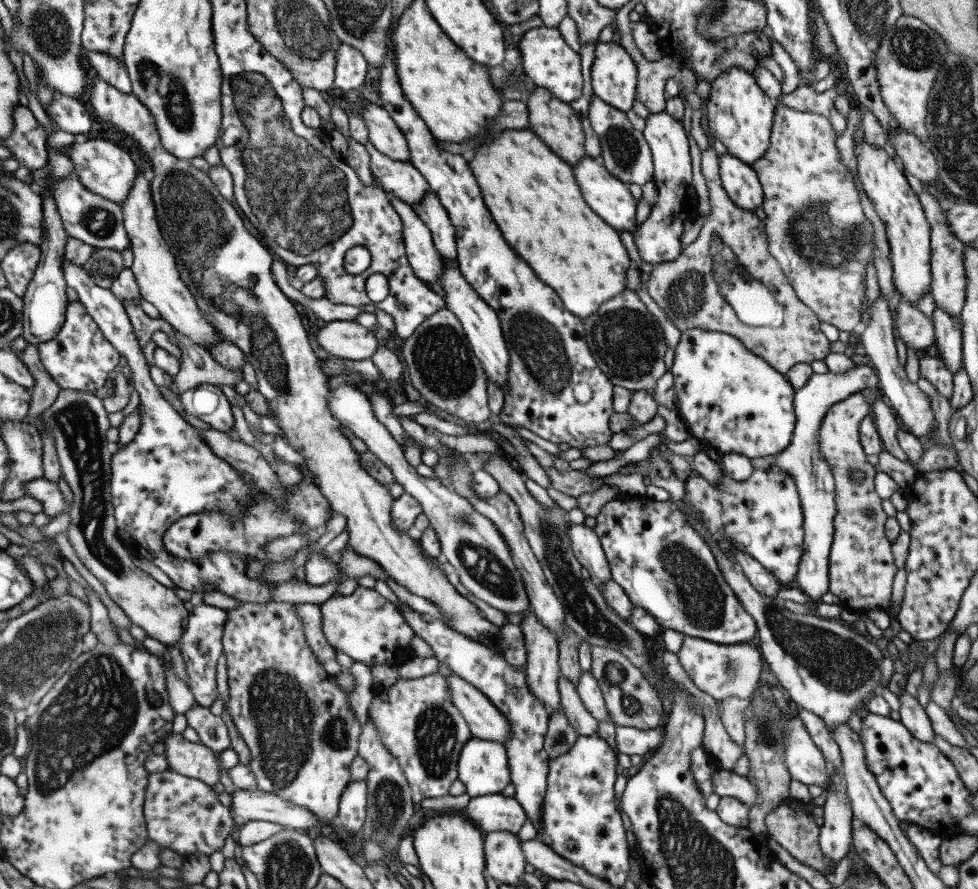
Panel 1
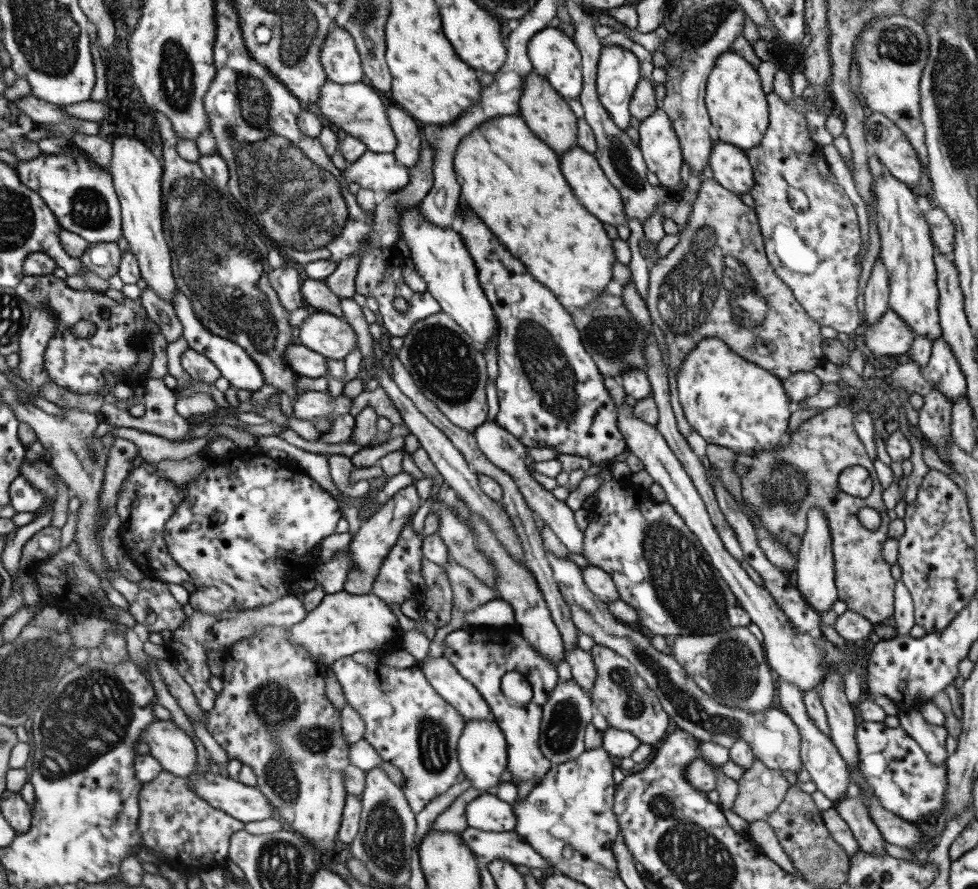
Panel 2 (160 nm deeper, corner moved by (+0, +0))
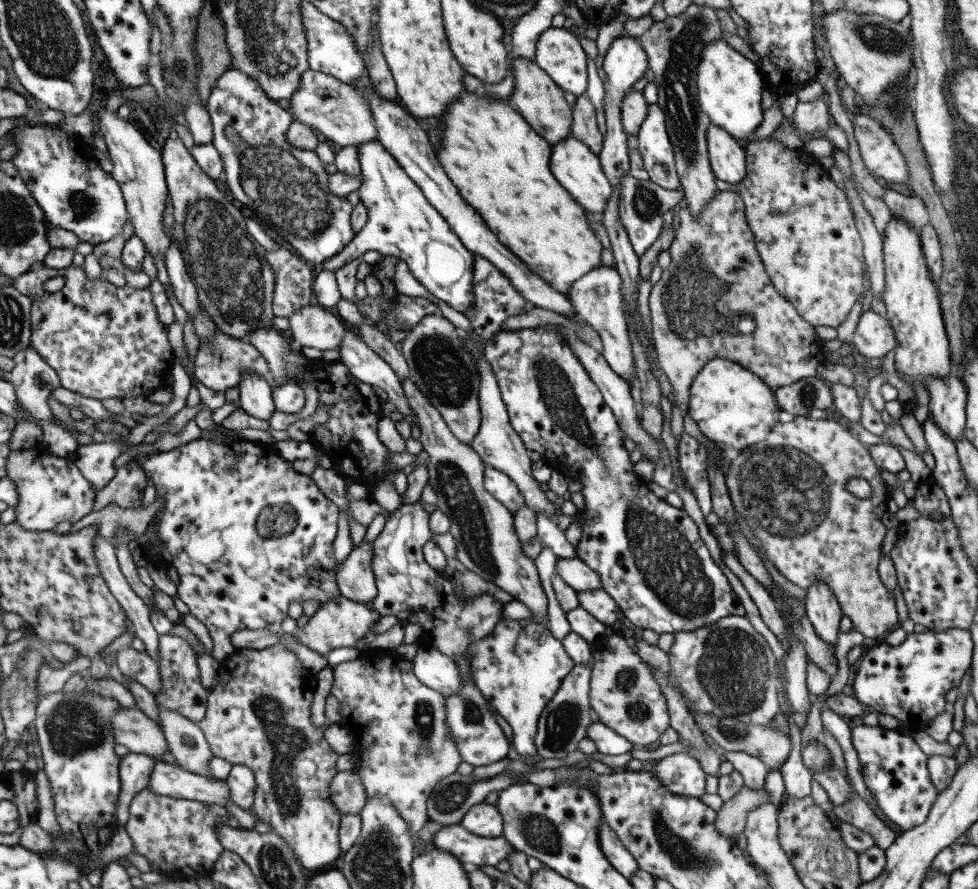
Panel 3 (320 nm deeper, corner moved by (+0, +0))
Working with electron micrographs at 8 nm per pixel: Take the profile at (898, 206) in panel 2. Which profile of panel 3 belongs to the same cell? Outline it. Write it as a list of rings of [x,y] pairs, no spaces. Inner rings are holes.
[[[891,214],[885,225],[884,236],[881,238],[884,264],[884,289],[882,292],[885,307],[884,318],[887,319],[893,330],[897,344],[893,347],[894,369],[899,374],[911,376],[913,380],[921,382],[923,388],[927,390],[924,376],[938,378],[951,373],[951,356],[939,306],[938,290],[936,285],[931,282],[929,271],[925,266],[918,235],[909,225],[905,225],[902,218]]]

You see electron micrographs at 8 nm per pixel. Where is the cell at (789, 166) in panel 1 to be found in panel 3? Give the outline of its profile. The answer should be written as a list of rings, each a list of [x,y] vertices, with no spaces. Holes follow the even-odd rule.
[[[768,134],[765,138],[747,142],[744,147],[745,178],[741,182],[737,182],[737,190],[741,197],[741,202],[744,204],[744,217],[749,225],[751,234],[753,235],[754,247],[758,252],[759,258],[764,266],[764,271],[767,273],[772,287],[797,311],[797,314],[811,327],[827,326],[836,329],[843,320],[845,320],[851,306],[855,304],[858,295],[866,288],[863,282],[863,263],[862,242],[859,236],[854,220],[852,210],[848,205],[848,201],[843,192],[835,186],[830,180],[830,176],[823,167],[819,165],[817,160],[809,153],[806,153],[801,147],[787,148],[783,146],[772,134]]]

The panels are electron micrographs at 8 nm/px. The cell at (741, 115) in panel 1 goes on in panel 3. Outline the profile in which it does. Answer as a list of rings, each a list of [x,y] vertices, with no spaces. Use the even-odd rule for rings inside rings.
[[[721,39],[705,43],[697,68],[697,100],[710,124],[721,127],[738,142],[746,138],[763,120],[760,108],[764,83],[758,67]]]

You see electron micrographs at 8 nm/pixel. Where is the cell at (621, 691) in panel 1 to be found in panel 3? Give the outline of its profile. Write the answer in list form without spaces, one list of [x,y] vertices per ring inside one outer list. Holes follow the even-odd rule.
[[[619,635],[602,637],[592,652],[588,701],[598,720],[636,747],[650,745],[669,728],[666,698],[650,670]]]

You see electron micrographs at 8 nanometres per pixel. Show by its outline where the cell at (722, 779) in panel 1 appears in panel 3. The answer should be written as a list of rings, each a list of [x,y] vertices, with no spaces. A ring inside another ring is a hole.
[[[673,753],[659,759],[653,766],[652,776],[669,792],[679,796],[700,797],[705,793],[706,774],[687,753]]]

